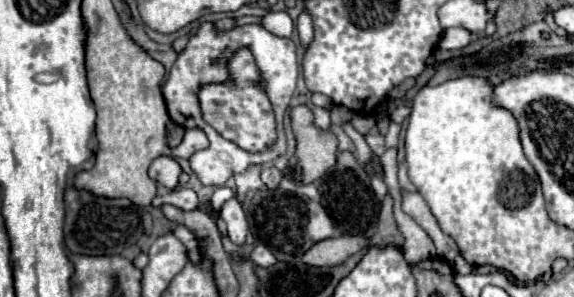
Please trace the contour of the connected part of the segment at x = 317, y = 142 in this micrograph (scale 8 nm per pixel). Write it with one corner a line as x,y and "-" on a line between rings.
298,105
290,111
292,129
296,135
296,157
302,167
302,183
312,183
326,175
326,171
336,163
338,139
332,131
322,131
314,127
314,115
310,107

